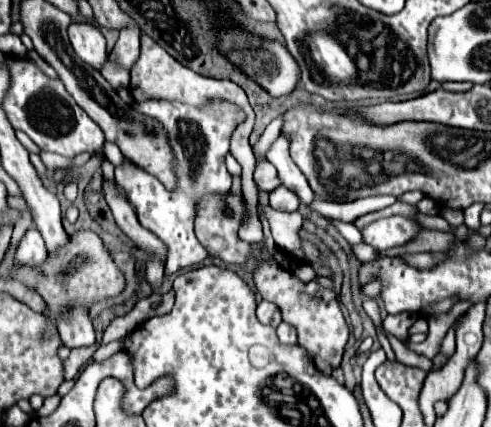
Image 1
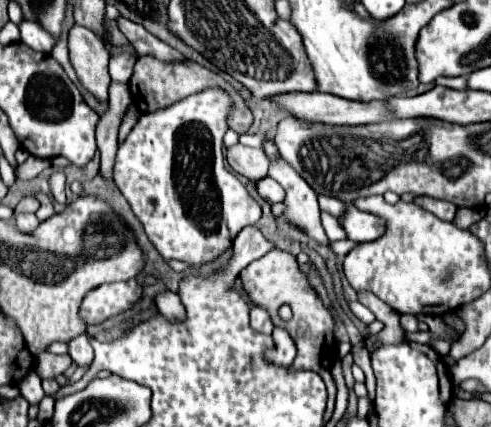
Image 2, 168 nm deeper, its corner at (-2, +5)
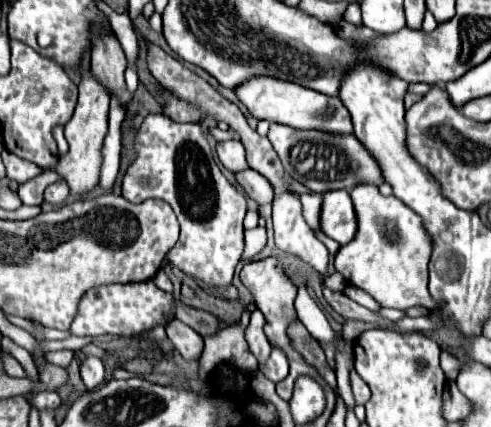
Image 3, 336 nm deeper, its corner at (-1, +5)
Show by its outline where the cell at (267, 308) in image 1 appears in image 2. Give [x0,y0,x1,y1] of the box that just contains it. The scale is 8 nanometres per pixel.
[251,306,273,334]

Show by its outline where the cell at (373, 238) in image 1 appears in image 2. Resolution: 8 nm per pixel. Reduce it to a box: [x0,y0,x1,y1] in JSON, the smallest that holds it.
[341,204,387,242]

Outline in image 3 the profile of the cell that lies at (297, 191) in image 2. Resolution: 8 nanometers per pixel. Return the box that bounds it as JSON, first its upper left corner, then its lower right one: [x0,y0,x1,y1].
[272,194,328,276]

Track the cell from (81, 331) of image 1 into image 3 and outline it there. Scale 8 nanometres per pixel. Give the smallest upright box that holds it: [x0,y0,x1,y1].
[80,356,106,390]

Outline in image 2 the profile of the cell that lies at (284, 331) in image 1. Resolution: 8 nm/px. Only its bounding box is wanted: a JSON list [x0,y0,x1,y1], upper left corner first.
[269,328,297,366]

